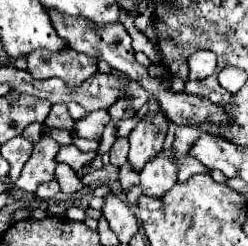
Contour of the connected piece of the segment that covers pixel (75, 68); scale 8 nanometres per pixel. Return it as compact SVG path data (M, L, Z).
M35 50L27 56L27 64L33 78L61 78L71 88L79 86L83 80L97 72L97 60L75 50Z

